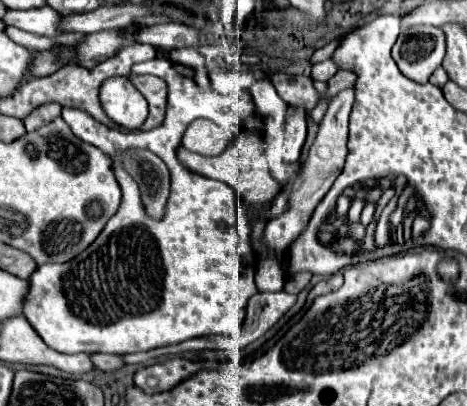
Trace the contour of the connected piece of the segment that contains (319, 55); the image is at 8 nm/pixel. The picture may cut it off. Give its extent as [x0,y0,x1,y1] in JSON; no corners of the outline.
[311,38,342,64]

